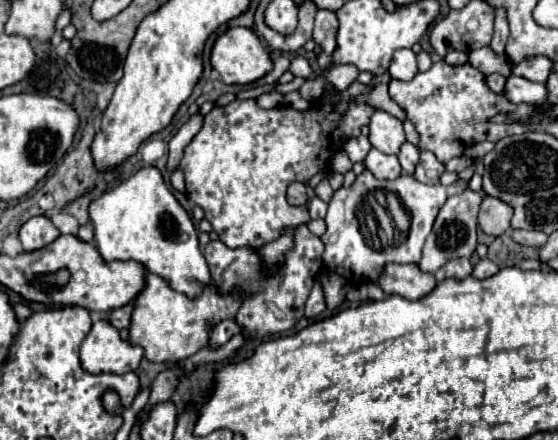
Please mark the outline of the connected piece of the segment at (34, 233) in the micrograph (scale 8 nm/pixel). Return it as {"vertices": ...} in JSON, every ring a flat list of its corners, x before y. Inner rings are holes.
{"vertices":[[36,215,20,227,20,241,24,251,28,253,50,245,58,235,60,231,54,227,54,223,46,215]]}

